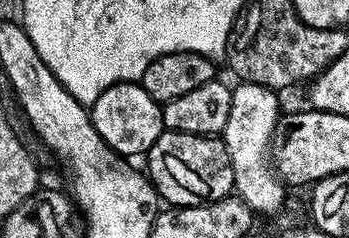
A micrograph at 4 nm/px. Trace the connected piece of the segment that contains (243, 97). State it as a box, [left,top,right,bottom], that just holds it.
[222,82,286,214]

